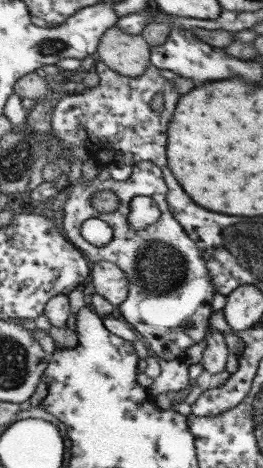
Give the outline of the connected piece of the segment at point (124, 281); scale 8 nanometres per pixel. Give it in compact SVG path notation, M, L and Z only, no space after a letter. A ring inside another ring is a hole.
M107 261L95 263L90 280L96 292L114 305L121 306L131 295L132 281L119 264Z

